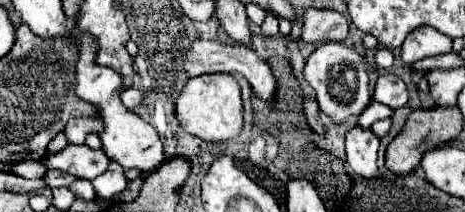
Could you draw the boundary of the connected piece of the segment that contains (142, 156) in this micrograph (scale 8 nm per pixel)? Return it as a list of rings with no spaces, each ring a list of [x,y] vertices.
[[[83,34],[83,38],[77,42],[81,48],[81,56],[77,62],[77,96],[99,106],[99,116],[105,122],[105,130],[99,132],[105,154],[109,158],[117,160],[123,168],[139,168],[141,172],[153,172],[165,160],[163,146],[161,146],[161,140],[159,140],[155,128],[151,124],[147,124],[143,118],[139,118],[137,114],[129,112],[121,104],[121,100],[119,100],[121,76],[111,68],[103,68],[103,66],[95,64],[95,44],[93,44],[91,36]]]

